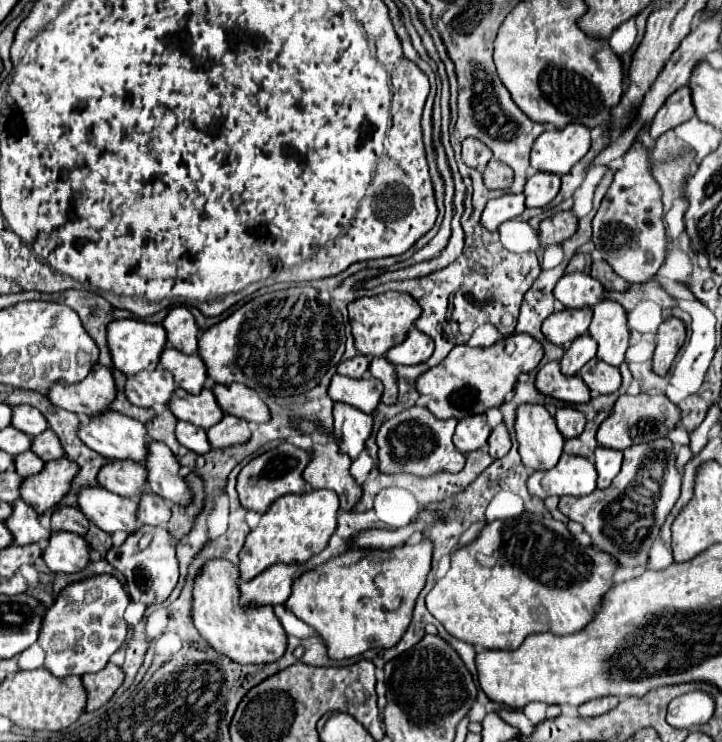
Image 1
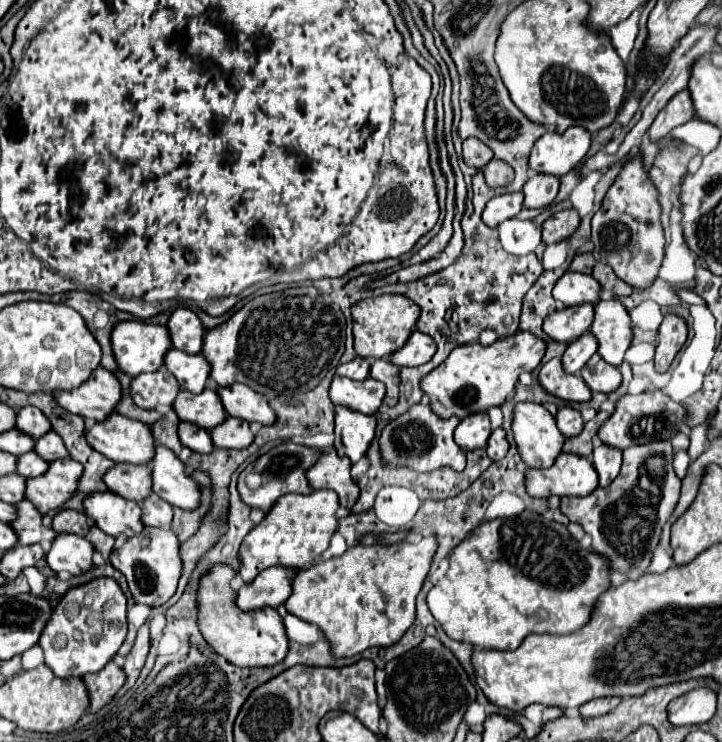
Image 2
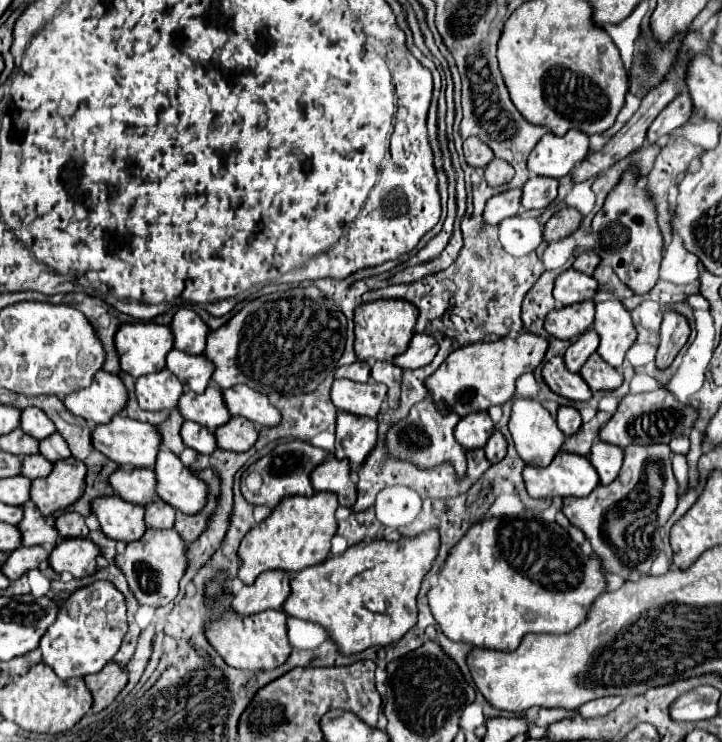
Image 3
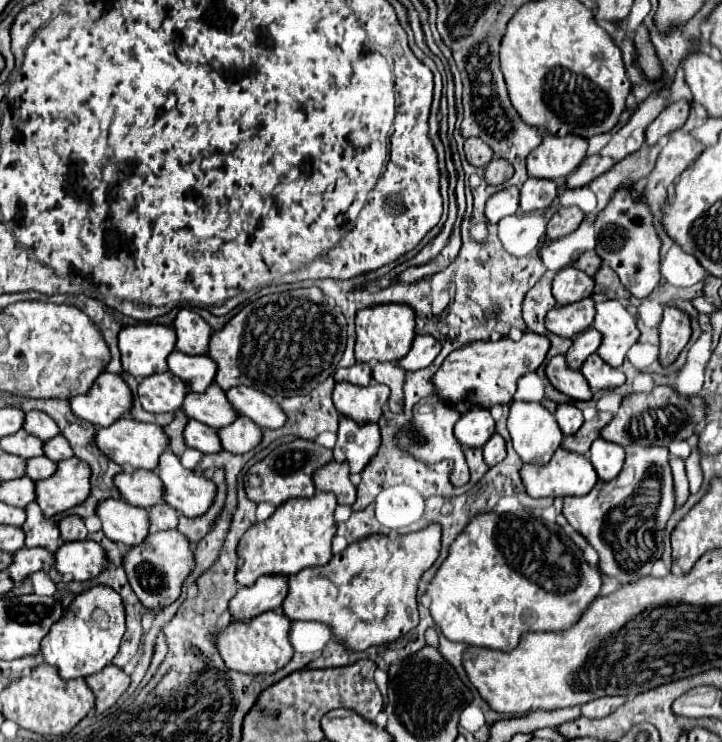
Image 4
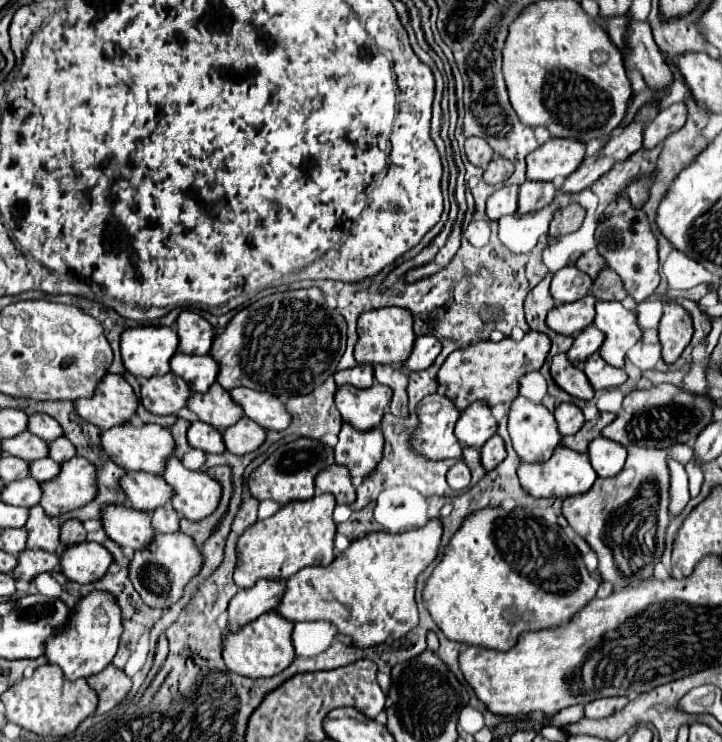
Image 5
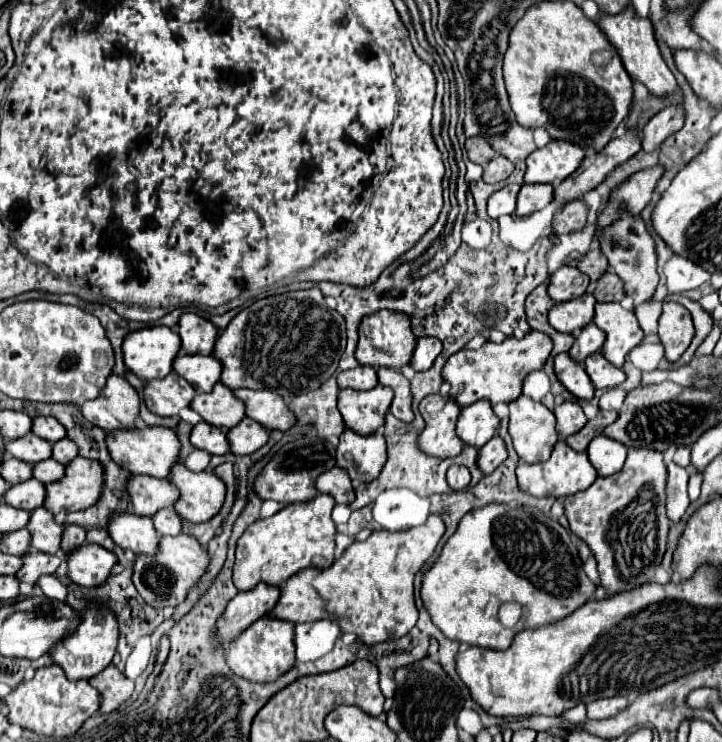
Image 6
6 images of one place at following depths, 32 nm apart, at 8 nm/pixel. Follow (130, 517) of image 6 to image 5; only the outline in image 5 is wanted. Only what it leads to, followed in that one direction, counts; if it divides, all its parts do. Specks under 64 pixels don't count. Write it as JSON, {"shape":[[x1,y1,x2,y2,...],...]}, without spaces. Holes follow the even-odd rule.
{"shape":[[106,506,102,512,102,524,116,544,130,550,150,550,154,544,154,528,150,514,138,512,126,506]]}

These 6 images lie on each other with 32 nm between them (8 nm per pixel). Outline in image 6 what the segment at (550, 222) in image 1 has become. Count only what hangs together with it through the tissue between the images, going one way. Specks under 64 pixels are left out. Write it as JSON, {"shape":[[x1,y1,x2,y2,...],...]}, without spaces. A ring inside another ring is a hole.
{"shape":[[582,200,568,202,564,208,556,210,554,214,554,220,552,220,554,234,560,236,560,234,570,234,572,230,580,230,584,228,586,218,588,218,588,206]]}

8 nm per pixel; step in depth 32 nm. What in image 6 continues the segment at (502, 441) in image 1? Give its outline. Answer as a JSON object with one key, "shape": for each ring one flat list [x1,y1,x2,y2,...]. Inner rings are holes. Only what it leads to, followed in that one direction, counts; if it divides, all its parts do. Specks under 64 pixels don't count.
{"shape":[[494,436,490,442,486,442,480,450,478,450,478,468,484,472,484,476,492,474,504,460,506,460,506,446,502,442,500,436]]}

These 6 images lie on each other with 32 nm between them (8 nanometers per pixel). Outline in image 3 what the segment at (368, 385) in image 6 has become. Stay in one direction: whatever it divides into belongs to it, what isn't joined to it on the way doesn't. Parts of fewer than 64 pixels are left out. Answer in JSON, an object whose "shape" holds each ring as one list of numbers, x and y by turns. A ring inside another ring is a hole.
{"shape":[[356,360,350,366,340,366,336,370,336,378,348,378,352,382,368,382,370,380,370,364]]}

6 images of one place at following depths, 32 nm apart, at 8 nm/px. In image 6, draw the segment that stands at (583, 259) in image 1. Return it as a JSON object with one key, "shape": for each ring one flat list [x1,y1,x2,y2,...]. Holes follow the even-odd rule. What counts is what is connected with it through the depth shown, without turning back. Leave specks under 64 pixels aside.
{"shape":[[594,248,594,250,590,250,590,252,584,256,584,260,578,264,578,270,584,272,584,274,590,278,590,282,594,284,594,282,608,270,608,260,606,260,606,256,602,254,600,248]]}

